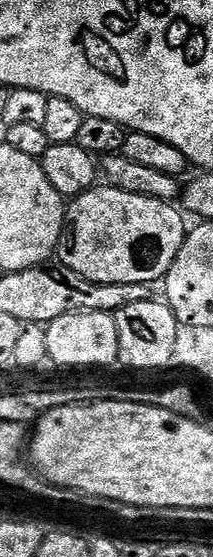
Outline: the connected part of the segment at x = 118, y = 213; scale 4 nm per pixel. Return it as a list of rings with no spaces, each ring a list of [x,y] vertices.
[[[109,186],[92,187],[69,201],[66,225],[62,228],[62,241],[58,243],[57,259],[64,267],[76,270],[76,274],[97,284],[132,282],[157,285],[157,280],[159,283],[165,278],[172,262],[176,262],[176,254],[180,254],[180,246],[186,240],[188,231],[188,224],[182,221],[183,213],[174,207],[173,203],[164,200],[128,194]]]

